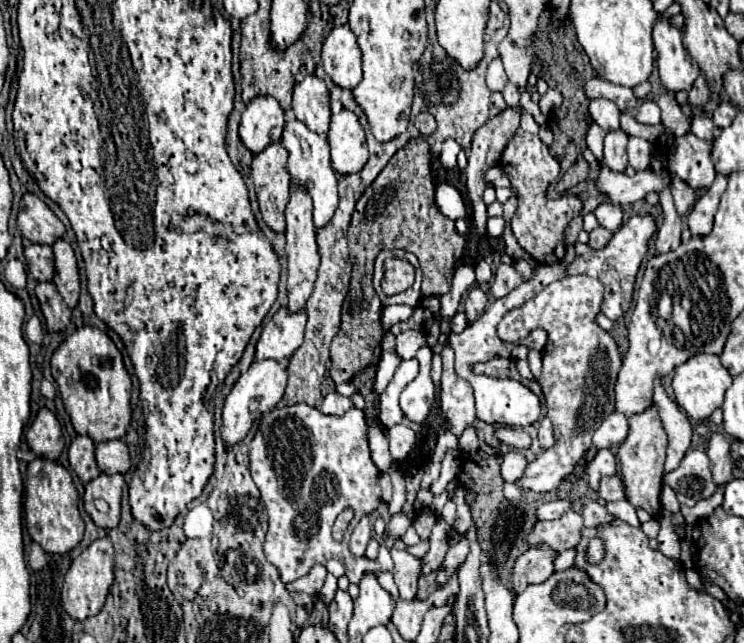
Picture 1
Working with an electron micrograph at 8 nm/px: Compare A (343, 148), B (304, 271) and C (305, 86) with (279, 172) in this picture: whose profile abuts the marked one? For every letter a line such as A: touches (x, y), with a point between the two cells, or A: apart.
A: apart
B: touches (285, 208)
C: apart

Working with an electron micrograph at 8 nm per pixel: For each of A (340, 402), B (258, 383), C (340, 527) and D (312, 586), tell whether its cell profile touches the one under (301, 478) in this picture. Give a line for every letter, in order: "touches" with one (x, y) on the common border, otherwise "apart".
A: touches (331, 414)
B: touches (266, 411)
C: touches (348, 525)
D: touches (306, 574)

